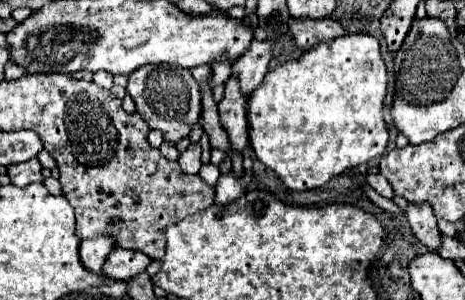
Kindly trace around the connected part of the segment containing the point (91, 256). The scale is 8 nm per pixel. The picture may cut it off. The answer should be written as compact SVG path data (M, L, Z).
M96 237L96 239L88 239L88 241L80 241L82 265L92 273L100 273L104 259L114 249L114 245L116 243L110 237Z

